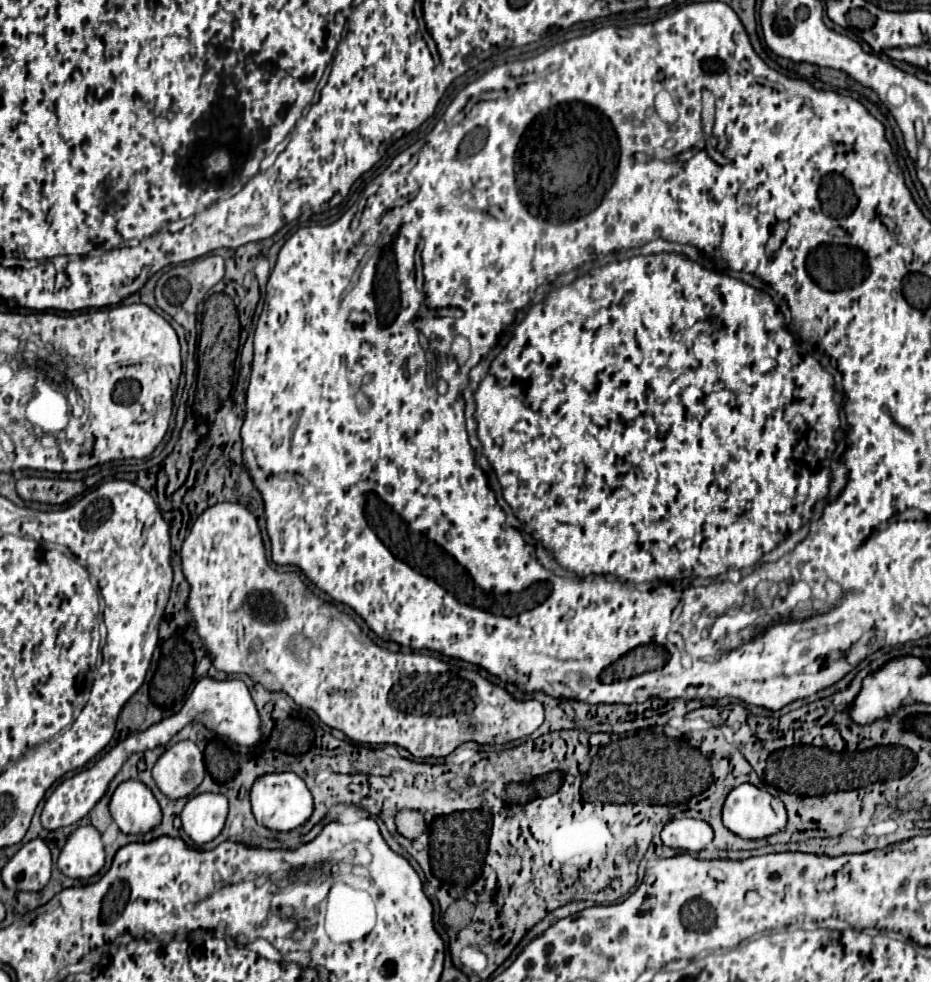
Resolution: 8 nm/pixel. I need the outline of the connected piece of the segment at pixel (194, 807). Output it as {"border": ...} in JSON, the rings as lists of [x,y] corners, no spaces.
{"border":[[[204,792],[188,798],[182,810],[182,828],[196,844],[204,844],[220,834],[226,814],[228,798],[224,794]]]}

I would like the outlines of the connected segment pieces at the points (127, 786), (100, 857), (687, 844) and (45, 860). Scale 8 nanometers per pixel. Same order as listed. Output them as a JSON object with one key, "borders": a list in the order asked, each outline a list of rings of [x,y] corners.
{"borders":[[[[126,780],[110,796],[112,820],[124,834],[148,832],[160,822],[160,806],[150,788],[140,780]]],[[[78,826],[70,832],[58,856],[58,868],[72,878],[90,878],[104,866],[104,844],[92,826]]],[[[672,818],[664,824],[662,830],[662,842],[684,852],[698,852],[706,848],[712,836],[714,832],[710,824],[696,818]]],[[[42,838],[26,842],[4,866],[2,880],[12,890],[38,892],[42,890],[52,872],[50,848]]]]}

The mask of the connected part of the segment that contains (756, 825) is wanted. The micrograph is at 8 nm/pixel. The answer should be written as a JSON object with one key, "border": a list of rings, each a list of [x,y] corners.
{"border":[[[740,784],[732,788],[726,796],[722,820],[730,832],[742,838],[762,838],[762,836],[780,832],[786,826],[786,810],[782,800],[768,794],[764,788],[756,788],[754,784]]]}

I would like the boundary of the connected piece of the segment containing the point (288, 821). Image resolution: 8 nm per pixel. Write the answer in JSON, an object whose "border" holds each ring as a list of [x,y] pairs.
{"border":[[[292,770],[258,776],[252,784],[250,800],[252,800],[252,812],[256,822],[278,832],[288,832],[292,828],[298,828],[312,814],[312,794],[306,782]]]}

